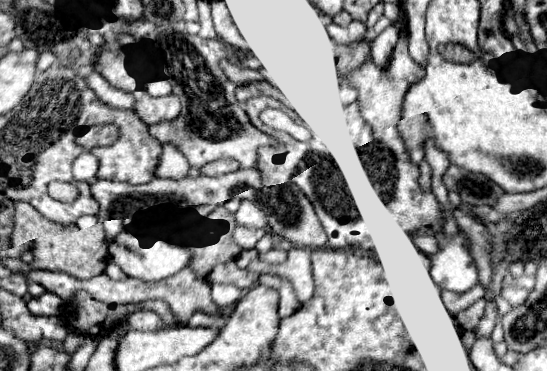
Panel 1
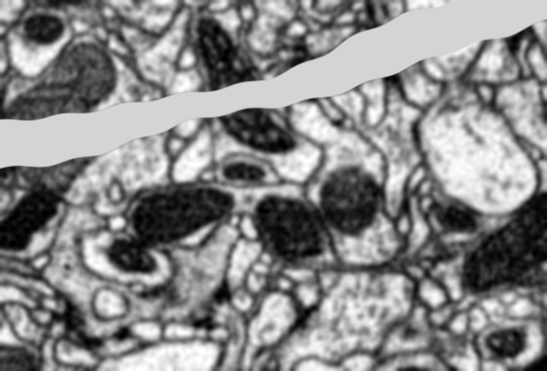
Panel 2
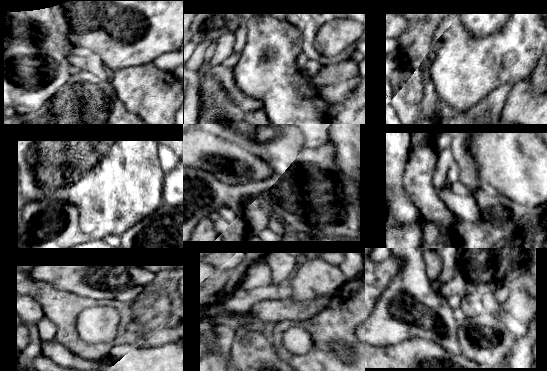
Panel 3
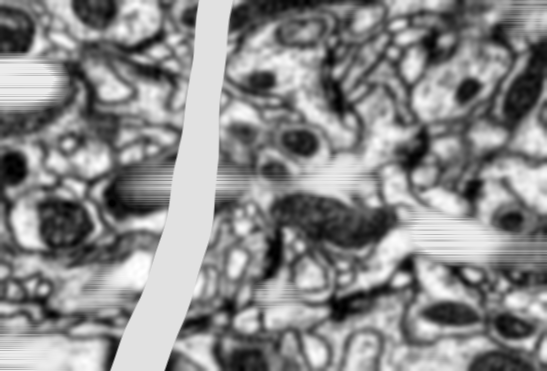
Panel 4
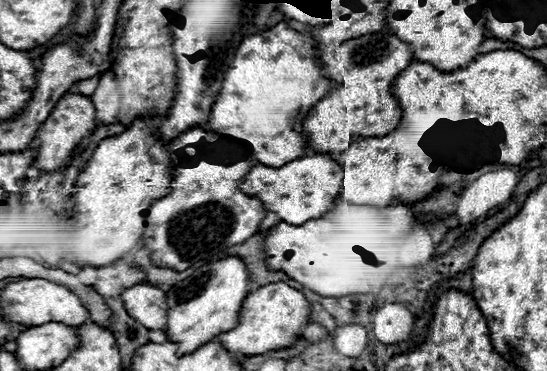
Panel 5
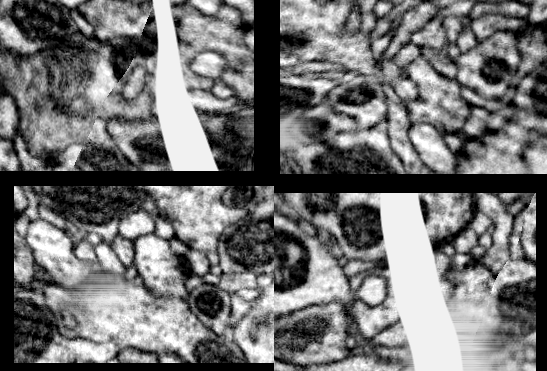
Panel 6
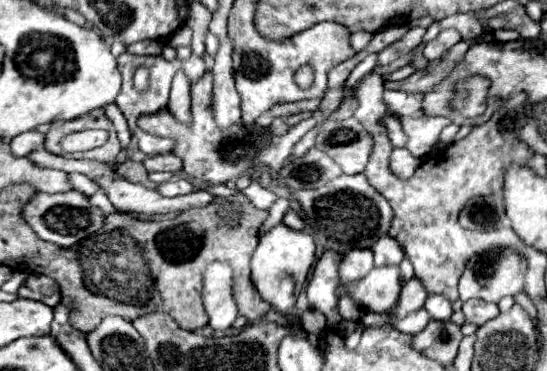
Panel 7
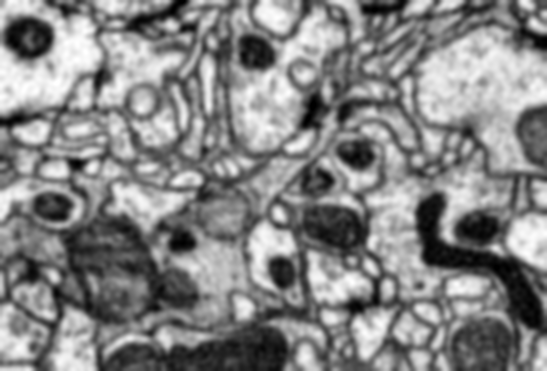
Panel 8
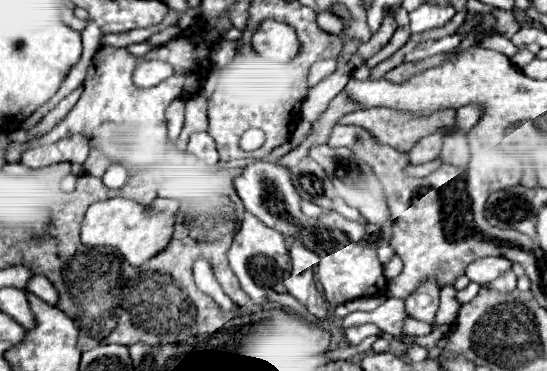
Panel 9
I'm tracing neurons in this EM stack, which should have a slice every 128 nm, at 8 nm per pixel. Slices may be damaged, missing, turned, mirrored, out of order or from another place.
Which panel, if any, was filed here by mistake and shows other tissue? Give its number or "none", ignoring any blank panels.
5

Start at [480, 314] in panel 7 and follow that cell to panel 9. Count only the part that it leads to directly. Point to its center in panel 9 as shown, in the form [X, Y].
[508, 282]

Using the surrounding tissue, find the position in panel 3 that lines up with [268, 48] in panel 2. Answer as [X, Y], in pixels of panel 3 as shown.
[264, 81]

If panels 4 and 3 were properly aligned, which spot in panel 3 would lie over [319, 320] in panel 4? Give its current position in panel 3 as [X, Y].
[326, 310]

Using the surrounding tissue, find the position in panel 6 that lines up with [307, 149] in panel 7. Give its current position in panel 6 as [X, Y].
[336, 106]

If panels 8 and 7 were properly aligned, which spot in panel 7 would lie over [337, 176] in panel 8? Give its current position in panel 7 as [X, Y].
[342, 166]

